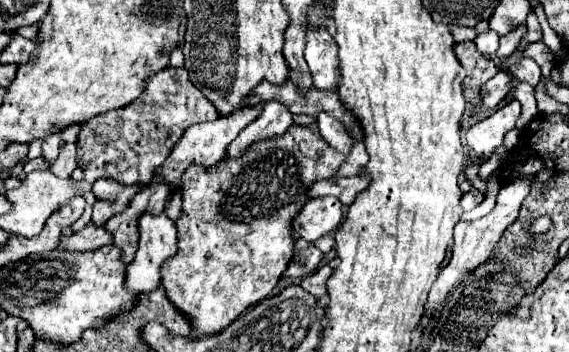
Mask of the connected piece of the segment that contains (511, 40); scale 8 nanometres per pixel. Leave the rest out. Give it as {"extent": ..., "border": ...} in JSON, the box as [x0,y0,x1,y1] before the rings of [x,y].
{"extent":[496,26,526,60],"border":[[[520,26],[520,30],[516,30],[516,32],[506,34],[504,38],[500,38],[500,46],[498,46],[498,50],[496,50],[496,56],[498,56],[500,60],[508,58],[508,56],[514,52],[514,48],[518,46],[518,42],[520,42],[520,38],[522,38],[524,34],[526,34],[526,26]]]}

